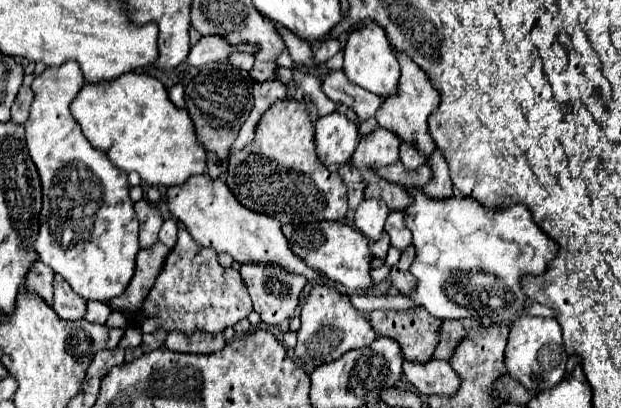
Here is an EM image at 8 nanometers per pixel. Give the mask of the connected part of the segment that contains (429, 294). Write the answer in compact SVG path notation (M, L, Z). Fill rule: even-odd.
M417 189L407 191L415 197L415 203L407 209L407 227L413 233L417 253L411 267L417 289L411 297L399 295L395 299L391 295L349 293L351 305L365 313L373 309L407 311L413 305L421 305L441 321L475 317L511 327L529 301L521 289L523 277L545 273L549 261L557 255L557 243L533 223L525 205L491 211L469 197L433 201Z

